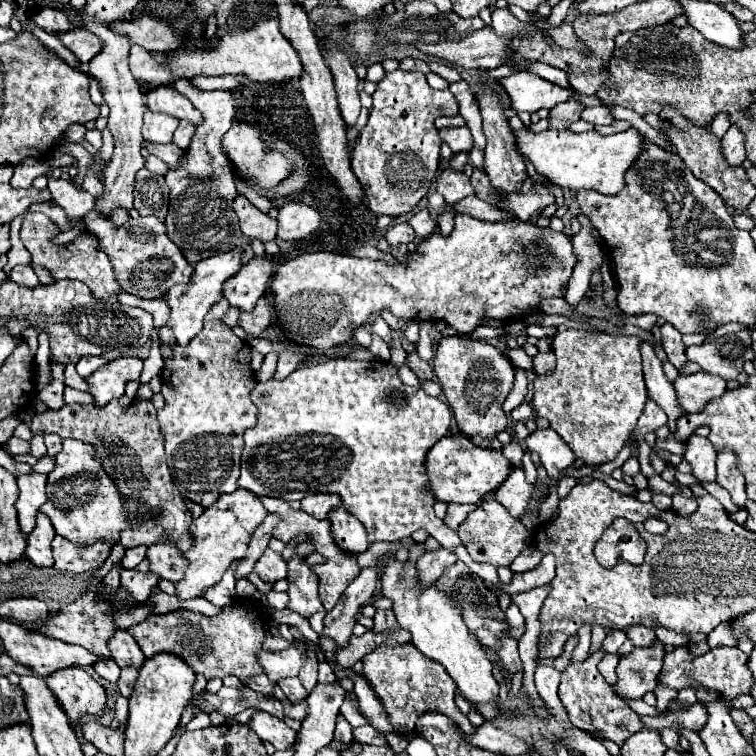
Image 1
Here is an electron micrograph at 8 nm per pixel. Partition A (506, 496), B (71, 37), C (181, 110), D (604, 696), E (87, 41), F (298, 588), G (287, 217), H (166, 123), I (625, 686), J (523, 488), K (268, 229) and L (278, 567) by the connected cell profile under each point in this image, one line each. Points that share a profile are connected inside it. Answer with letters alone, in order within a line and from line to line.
A J
B E
C
D
F
G
H
I
K
L

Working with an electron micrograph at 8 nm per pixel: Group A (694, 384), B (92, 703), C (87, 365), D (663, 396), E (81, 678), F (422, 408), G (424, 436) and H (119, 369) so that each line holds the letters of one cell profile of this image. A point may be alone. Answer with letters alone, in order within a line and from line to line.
A
B E
C
D
F G
H

